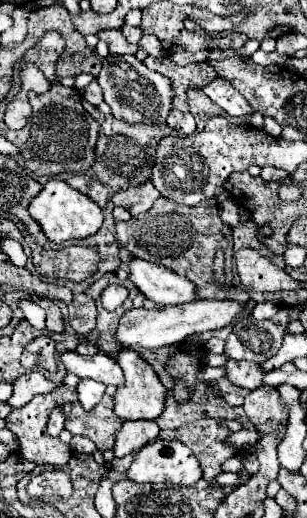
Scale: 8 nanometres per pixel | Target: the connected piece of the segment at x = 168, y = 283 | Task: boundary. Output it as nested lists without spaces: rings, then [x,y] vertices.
[[[144,259],[130,261],[130,279],[150,301],[158,305],[182,305],[198,299],[196,285],[192,285],[192,281]]]

